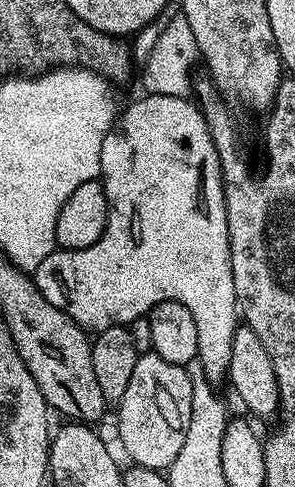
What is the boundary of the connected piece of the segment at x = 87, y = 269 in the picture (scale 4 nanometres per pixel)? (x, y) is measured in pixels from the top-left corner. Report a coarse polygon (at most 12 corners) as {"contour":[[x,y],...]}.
{"contour":[[187,97],[101,143],[107,226],[33,270],[84,331],[176,301],[198,368],[237,328],[223,176]]}

